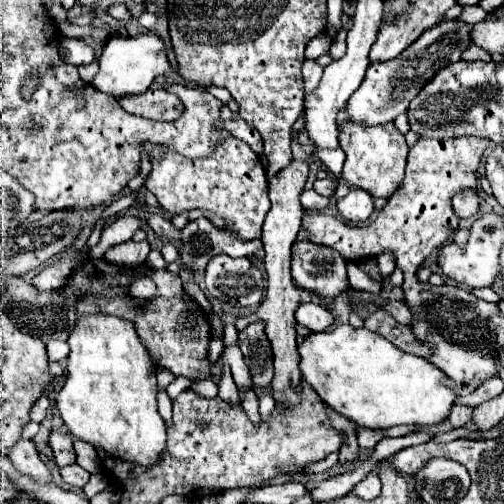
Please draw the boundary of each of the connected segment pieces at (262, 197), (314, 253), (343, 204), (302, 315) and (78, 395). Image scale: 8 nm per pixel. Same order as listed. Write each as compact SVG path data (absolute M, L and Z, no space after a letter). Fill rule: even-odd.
M229 139L205 159L187 159L177 153L167 153L161 159L153 159L153 173L147 177L145 187L157 197L161 207L169 215L179 215L189 209L211 211L227 221L227 229L233 229L241 239L259 239L261 225L269 211L267 197L267 173L259 155L243 145L241 139Z
M307 239L293 243L291 275L297 287L329 301L347 289L347 261L335 251Z
M351 187L349 195L343 197L341 201L337 201L337 209L345 219L349 219L353 223L361 223L371 217L375 207L373 207L373 197L367 191Z
M301 303L295 319L299 325L309 327L311 331L325 331L335 323L335 317L325 305L315 305L315 303Z
M87 315L77 319L77 327L69 337L69 363L67 363L67 383L57 393L57 409L69 427L69 431L93 445L95 449L113 455L115 459L129 461L135 465L155 465L165 451L167 427L157 411L157 381L155 381L155 365L147 349L141 345L133 323L113 317L113 315Z

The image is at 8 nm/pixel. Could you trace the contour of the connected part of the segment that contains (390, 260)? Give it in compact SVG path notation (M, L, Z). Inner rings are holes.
M381 253L381 257L377 257L379 263L379 271L383 277L389 277L395 269L395 255L393 253Z

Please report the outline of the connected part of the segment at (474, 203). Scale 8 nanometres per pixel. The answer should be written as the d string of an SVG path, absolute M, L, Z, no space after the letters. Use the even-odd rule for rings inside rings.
M477 189L459 191L459 193L453 197L453 209L455 209L457 217L461 217L461 219L473 217L473 215L479 211L479 205L481 205L481 197L479 197Z

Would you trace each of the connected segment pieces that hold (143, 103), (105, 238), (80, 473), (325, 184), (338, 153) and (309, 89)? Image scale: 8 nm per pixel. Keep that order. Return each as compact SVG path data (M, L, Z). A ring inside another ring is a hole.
M147 89L141 95L117 97L117 101L127 113L153 121L175 121L183 113L181 99L165 89Z
M123 215L123 217L117 217L111 225L107 225L101 233L101 241L89 251L89 257L91 259L99 259L103 257L103 253L113 247L113 245L119 245L119 243L125 243L133 237L133 233L137 229L141 229L141 217L137 215Z
M77 463L61 467L61 477L65 483L69 483L73 487L83 487L89 481L89 473L83 467L79 467Z
M321 179L321 181L315 181L315 185L313 185L313 189L317 191L317 193L321 193L321 195L325 195L325 197L331 197L333 193L335 193L335 189L337 189L337 181L335 179Z
M315 149L315 155L327 165L327 169L335 177L341 177L341 167L343 167L343 161L345 161L345 153L341 149L327 149L327 151Z
M305 61L303 65L303 79L305 79L305 93L313 93L313 89L319 85L323 67L317 61Z

